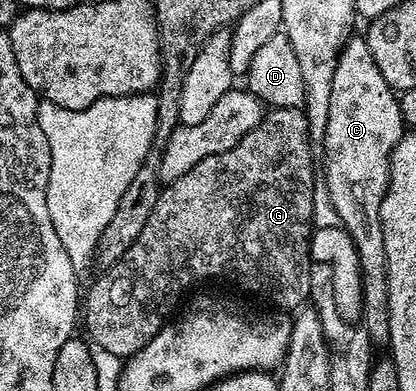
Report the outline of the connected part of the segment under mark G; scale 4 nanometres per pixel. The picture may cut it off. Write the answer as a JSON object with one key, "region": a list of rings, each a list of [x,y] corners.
{"region":[[[277,107],[268,110],[264,114],[262,121],[256,125],[233,149],[229,149],[220,155],[205,157],[205,161],[197,161],[185,177],[177,177],[177,181],[166,184],[160,190],[157,197],[157,205],[153,205],[153,213],[149,213],[149,221],[145,221],[145,229],[137,233],[137,241],[125,249],[125,253],[112,267],[106,268],[103,275],[91,288],[85,291],[85,319],[87,315],[87,331],[90,342],[98,350],[108,351],[120,357],[130,357],[136,355],[150,339],[160,331],[161,328],[172,318],[171,310],[179,303],[179,298],[183,295],[183,290],[190,283],[195,283],[198,279],[207,279],[210,275],[235,275],[235,279],[247,291],[252,291],[255,295],[264,295],[267,299],[272,299],[274,306],[279,309],[299,309],[310,300],[309,293],[309,269],[311,268],[311,236],[313,232],[312,219],[314,217],[314,185],[317,180],[317,159],[311,156],[311,146],[313,140],[310,135],[310,126],[304,112],[298,107],[283,108]]]}

